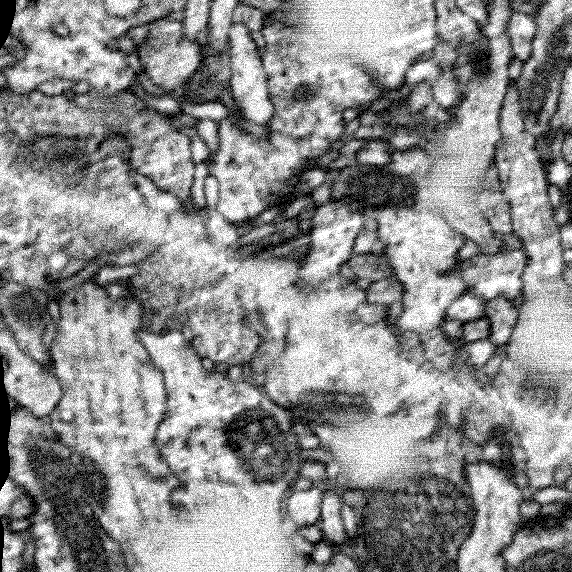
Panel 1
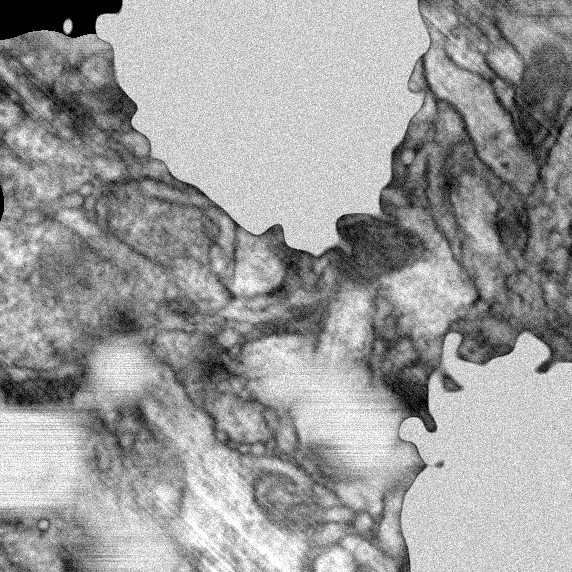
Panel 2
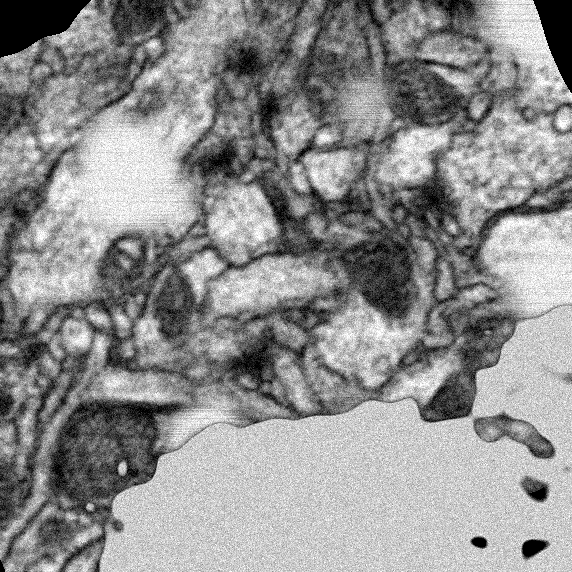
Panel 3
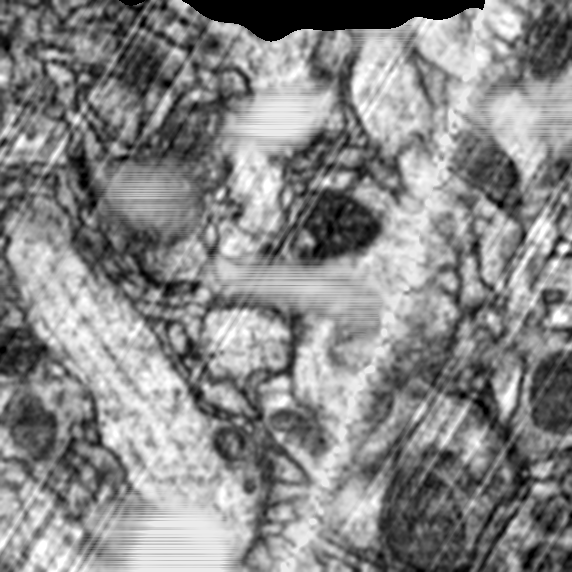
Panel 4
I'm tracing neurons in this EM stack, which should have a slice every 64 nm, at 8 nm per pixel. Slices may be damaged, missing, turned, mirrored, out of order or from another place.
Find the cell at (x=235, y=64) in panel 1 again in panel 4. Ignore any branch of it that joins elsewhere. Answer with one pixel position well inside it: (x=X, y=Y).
(x=256, y=181)

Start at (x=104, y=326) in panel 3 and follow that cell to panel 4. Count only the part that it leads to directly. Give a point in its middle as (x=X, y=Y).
(x=277, y=514)

